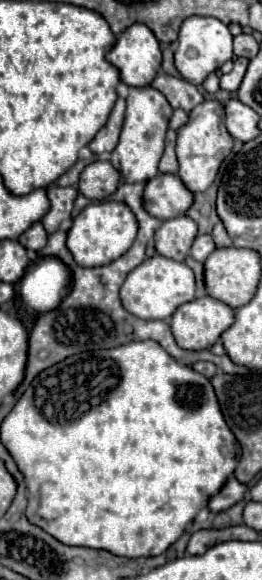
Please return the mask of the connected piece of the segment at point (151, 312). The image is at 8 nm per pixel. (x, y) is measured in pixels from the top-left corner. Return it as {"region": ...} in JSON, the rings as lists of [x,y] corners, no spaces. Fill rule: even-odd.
{"region":[[[154,255],[132,269],[120,289],[122,307],[140,319],[170,319],[178,305],[194,299],[194,273],[186,263]]]}

